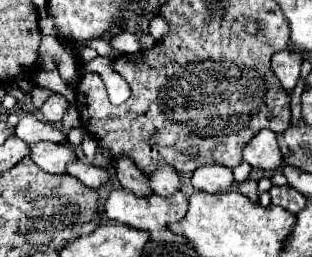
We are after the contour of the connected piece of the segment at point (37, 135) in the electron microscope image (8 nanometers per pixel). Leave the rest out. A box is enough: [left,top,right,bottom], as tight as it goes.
[16,116,64,142]

